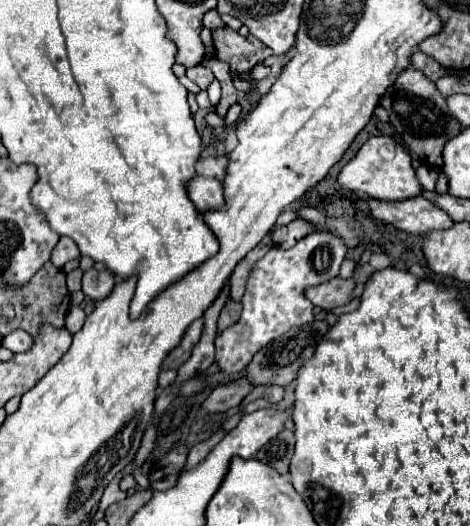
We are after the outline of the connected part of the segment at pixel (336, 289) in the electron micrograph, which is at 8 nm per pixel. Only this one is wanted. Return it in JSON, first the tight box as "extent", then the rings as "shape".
{"extent":[306,278,356,310],"shape":[[[334,278],[330,282],[324,282],[320,286],[308,288],[306,296],[312,300],[314,306],[320,306],[324,310],[332,310],[336,306],[344,306],[352,300],[352,292],[356,288],[354,278]]]}

